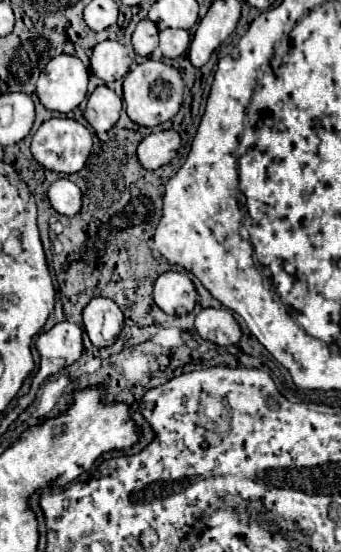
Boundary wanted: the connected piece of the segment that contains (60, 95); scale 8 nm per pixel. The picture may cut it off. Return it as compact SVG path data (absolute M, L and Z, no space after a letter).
M75 55L53 57L37 81L37 97L43 107L59 113L73 111L87 95L89 71Z

